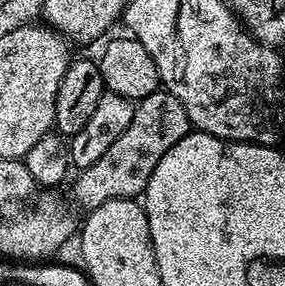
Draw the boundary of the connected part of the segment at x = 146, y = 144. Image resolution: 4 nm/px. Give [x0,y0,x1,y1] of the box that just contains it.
[74,88,191,212]

